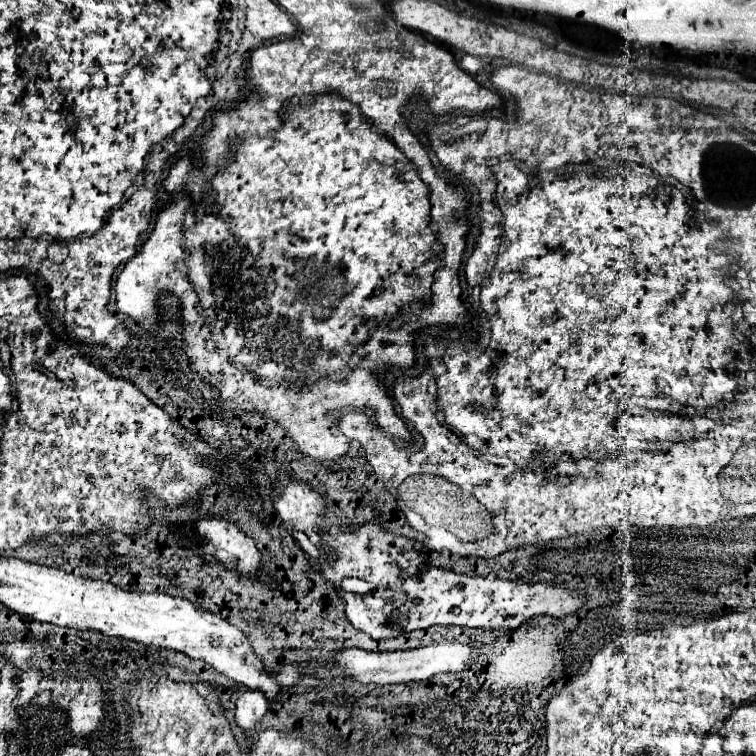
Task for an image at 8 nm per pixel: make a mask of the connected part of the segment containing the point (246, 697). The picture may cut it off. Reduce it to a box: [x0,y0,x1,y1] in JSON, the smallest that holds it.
[235,691,269,733]

